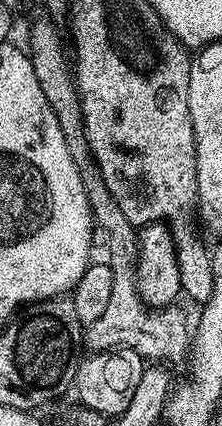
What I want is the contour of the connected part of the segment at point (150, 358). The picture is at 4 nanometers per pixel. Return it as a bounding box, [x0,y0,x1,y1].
[28,25,192,363]

